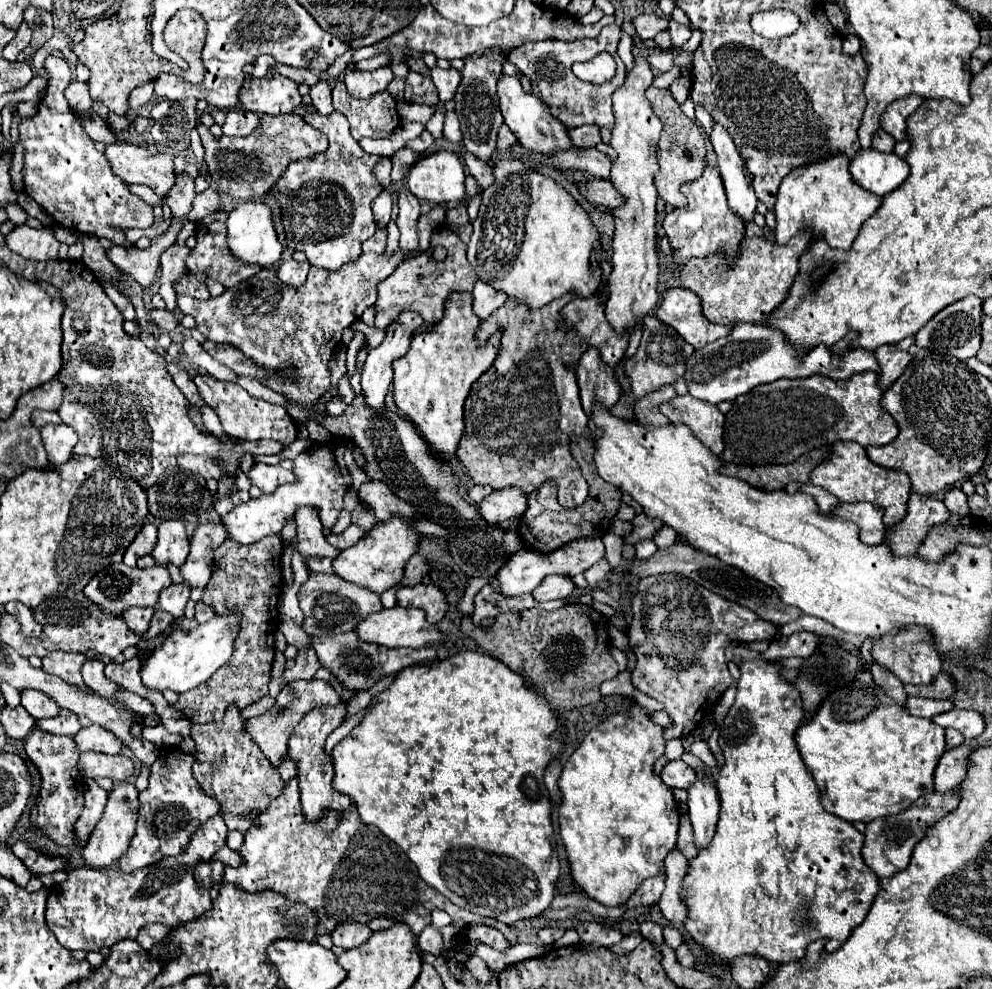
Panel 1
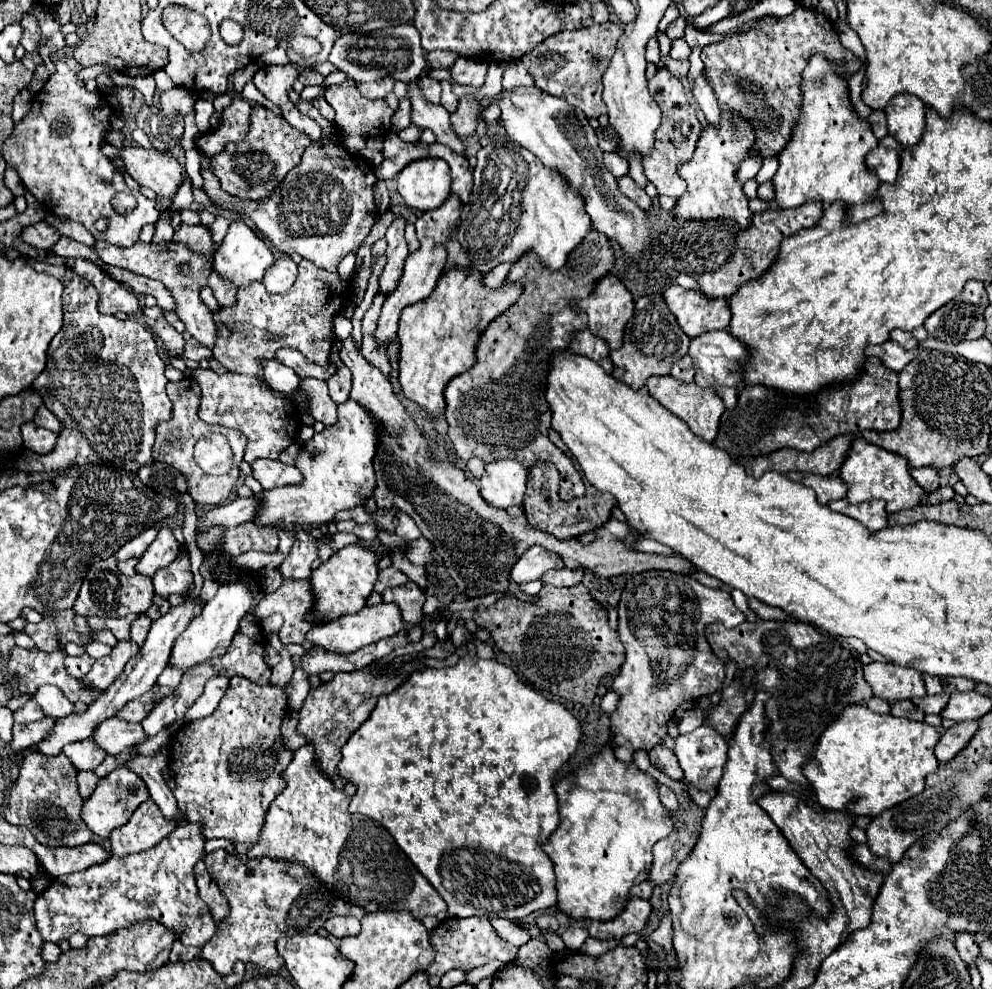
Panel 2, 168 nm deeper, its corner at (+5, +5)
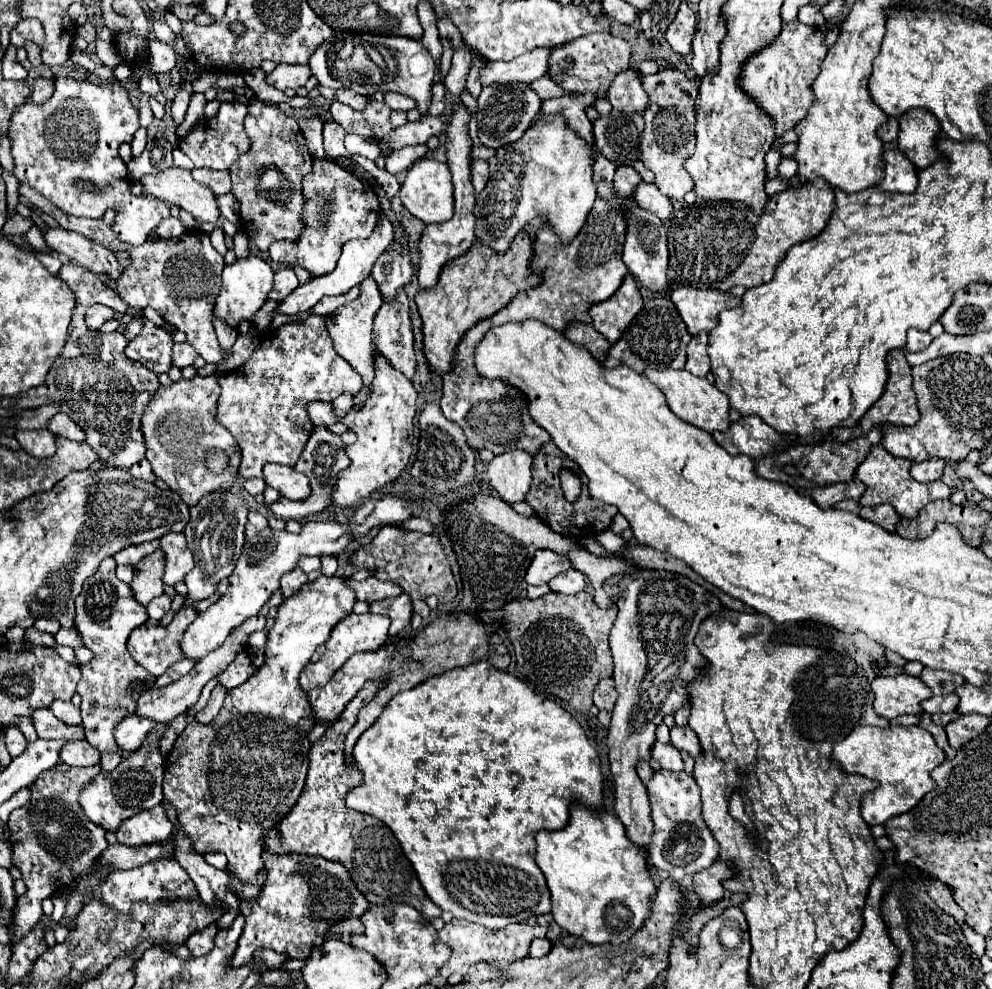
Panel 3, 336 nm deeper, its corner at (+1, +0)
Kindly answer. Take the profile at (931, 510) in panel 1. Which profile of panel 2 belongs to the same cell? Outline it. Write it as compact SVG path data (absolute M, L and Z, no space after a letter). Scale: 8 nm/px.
M926 467L926 469L910 469L910 475L924 489L926 495L930 495L932 491L938 489L938 471L936 469L932 469L932 467Z

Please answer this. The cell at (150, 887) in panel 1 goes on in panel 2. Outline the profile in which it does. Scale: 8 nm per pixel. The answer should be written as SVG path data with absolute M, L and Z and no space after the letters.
M186 823L186 825L176 827L170 833L170 837L166 837L166 841L162 841L154 849L148 849L130 857L110 857L108 861L92 865L90 869L84 869L66 877L56 877L48 885L48 889L38 895L34 903L36 927L40 935L44 937L44 941L52 941L52 943L70 939L74 933L84 933L86 937L104 937L104 935L114 933L116 929L132 927L146 919L156 919L164 927L176 931L178 939L184 945L202 947L216 933L216 923L212 919L210 909L198 895L196 879L192 873L192 867L196 865L196 861L202 859L206 853L204 843L206 843L206 837L202 837L202 825Z

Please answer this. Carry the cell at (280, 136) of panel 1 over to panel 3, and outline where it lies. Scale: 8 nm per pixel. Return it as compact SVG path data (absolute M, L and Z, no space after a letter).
M254 100L248 106L244 126L252 140L252 150L230 166L232 194L240 202L242 228L248 232L252 244L266 254L272 242L296 240L304 230L302 178L312 170L312 156L298 122L274 104Z

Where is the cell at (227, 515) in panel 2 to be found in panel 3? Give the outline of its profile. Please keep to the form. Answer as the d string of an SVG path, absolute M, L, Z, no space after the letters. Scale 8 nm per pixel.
M316 426L304 452L298 458L298 464L306 464L306 470L312 470L312 494L300 502L292 502L288 498L280 498L278 502L274 502L270 506L272 514L282 520L290 520L290 518L302 520L302 518L308 518L308 516L314 516L314 514L320 514L322 510L326 510L330 506L334 482L338 480L338 474L350 466L350 458L346 456L346 444L342 442L342 438L338 434L332 434L326 426Z

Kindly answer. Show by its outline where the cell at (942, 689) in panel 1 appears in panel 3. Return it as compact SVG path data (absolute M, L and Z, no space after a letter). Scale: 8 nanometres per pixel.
M922 670L920 680L934 692L934 694L952 694L956 686L964 684L960 674L950 674L944 670Z

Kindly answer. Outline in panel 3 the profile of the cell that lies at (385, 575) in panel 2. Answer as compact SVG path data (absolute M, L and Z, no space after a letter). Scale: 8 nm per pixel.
M348 578L344 582L346 582L346 586L350 586L354 590L356 598L362 602L376 602L376 600L384 600L384 598L402 594L402 590L398 590L398 586L394 586L394 582L380 582L376 578L366 578L362 582Z

